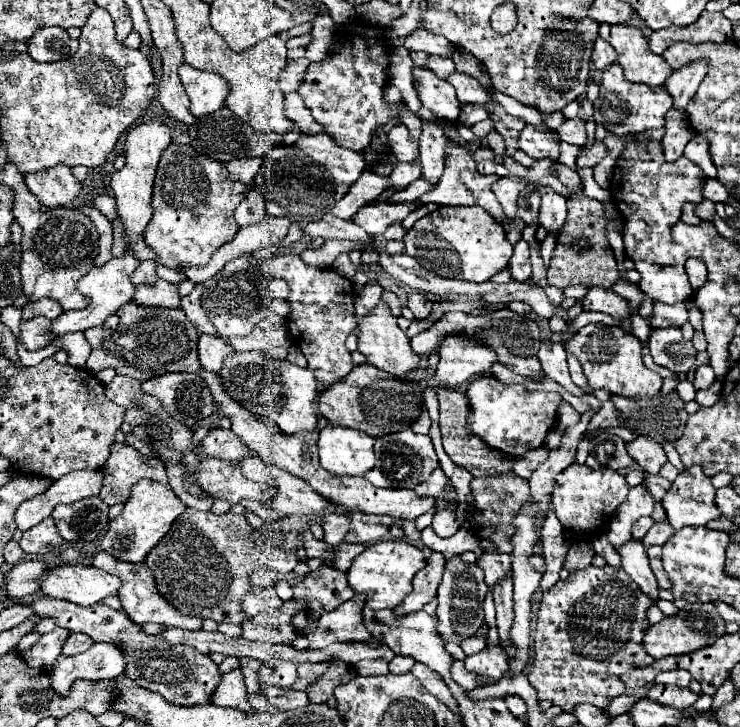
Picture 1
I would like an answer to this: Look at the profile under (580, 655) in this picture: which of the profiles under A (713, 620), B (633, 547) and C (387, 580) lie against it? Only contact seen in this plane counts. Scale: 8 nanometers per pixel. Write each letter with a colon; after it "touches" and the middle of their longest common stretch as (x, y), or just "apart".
A: touches (644, 646)
B: touches (637, 584)
C: apart

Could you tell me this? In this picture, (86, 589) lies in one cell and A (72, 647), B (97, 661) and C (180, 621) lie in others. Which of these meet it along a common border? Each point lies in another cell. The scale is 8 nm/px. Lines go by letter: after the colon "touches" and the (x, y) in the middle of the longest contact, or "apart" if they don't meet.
A: apart
B: apart
C: touches (109, 573)

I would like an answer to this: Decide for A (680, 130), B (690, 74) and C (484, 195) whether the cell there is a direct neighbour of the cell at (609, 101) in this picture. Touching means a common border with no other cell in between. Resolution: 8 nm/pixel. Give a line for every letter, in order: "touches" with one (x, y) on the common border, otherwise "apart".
A: touches (665, 116)
B: touches (669, 94)
C: apart

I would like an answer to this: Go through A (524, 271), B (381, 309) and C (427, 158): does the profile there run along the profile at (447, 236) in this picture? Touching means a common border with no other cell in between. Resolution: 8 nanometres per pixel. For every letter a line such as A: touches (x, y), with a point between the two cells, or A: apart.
A: touches (511, 257)
B: apart
C: apart

